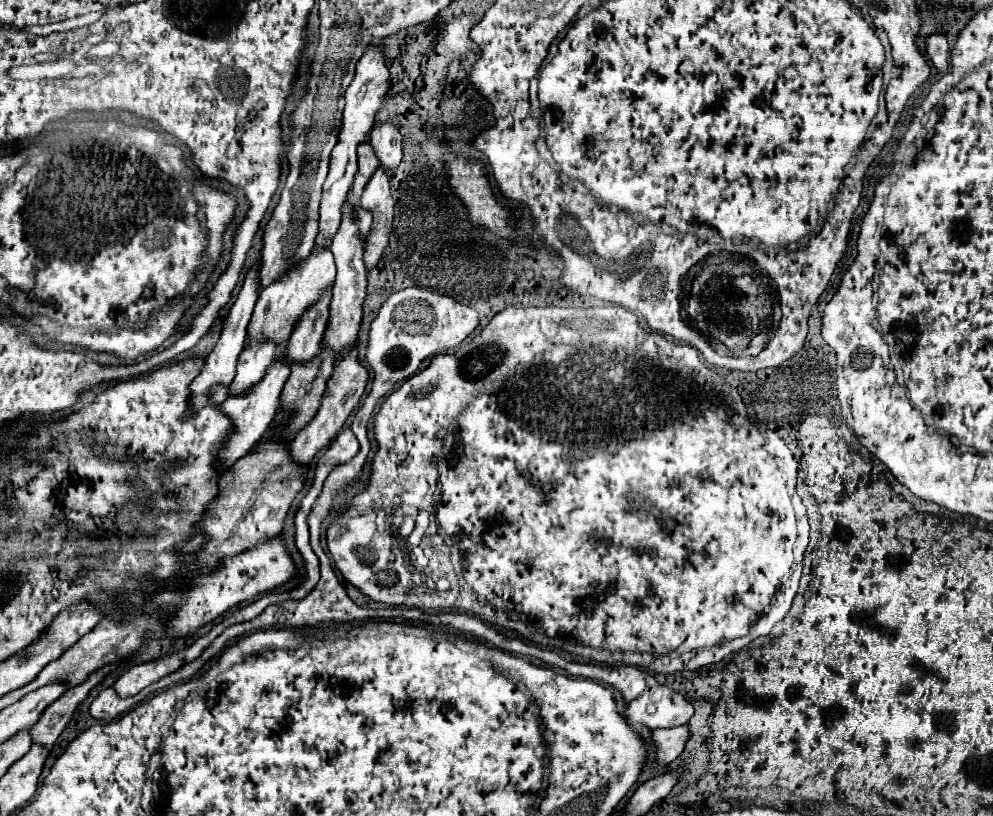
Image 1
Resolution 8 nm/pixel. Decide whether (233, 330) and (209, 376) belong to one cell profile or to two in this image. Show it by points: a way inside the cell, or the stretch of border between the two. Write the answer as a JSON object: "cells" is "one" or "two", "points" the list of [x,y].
{"cells":"one","points":[[212,379]]}

